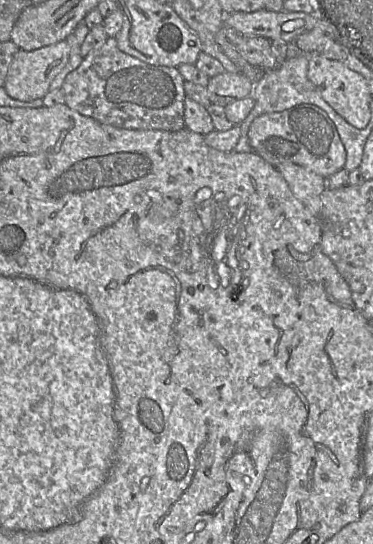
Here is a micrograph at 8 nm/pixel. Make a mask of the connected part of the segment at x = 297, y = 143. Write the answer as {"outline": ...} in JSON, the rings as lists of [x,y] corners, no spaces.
{"outline":[[[300,104],[255,118],[248,139],[252,151],[275,167],[294,163],[326,179],[345,167],[346,150],[335,124],[326,112],[312,104]]]}

